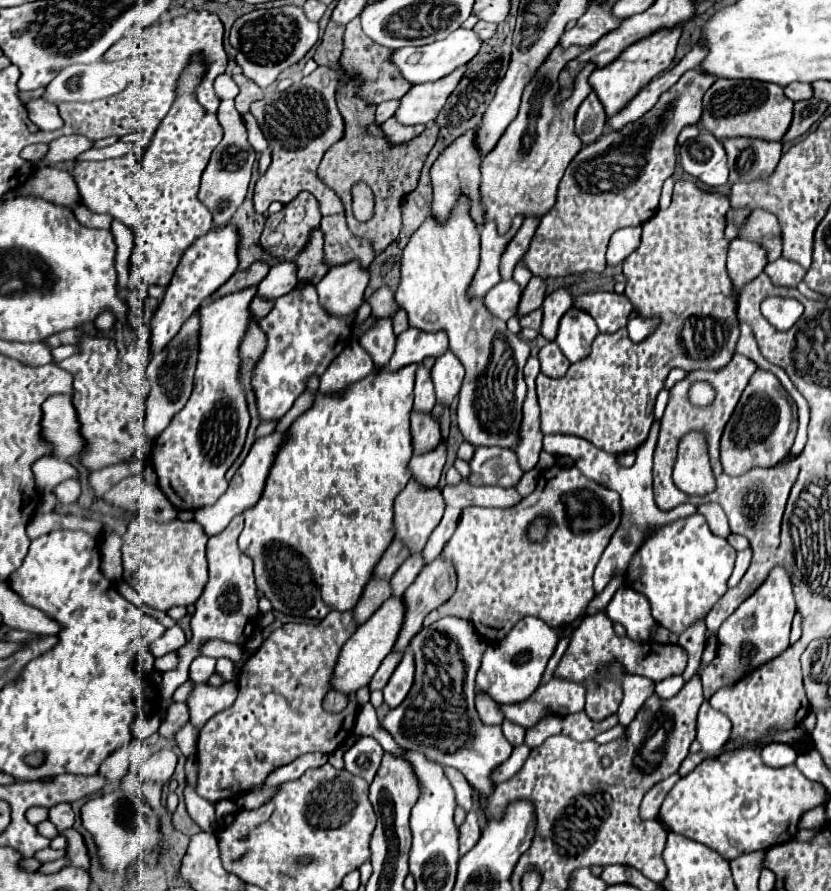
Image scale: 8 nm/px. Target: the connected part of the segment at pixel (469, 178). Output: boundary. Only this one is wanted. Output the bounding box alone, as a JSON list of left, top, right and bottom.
[430,131,484,225]

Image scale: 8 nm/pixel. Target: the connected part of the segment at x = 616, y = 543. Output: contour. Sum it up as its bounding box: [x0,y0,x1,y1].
[544,421,698,593]

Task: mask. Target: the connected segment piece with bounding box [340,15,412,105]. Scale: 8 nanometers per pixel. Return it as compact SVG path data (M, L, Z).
M360 15L354 17L354 21L350 21L350 25L346 25L346 33L344 33L344 53L342 53L342 61L340 61L340 69L346 71L354 77L362 77L360 83L360 95L366 97L368 103L382 103L386 99L400 99L406 95L406 91L412 87L410 81L402 81L402 73L398 73L398 69L394 69L394 65L390 65L390 53L394 53L392 49L380 47L376 45L376 41L372 41L370 37L364 35L362 27L360 27Z

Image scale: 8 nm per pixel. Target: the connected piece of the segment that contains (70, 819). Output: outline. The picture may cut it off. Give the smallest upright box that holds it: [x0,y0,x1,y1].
[50,803,74,833]

